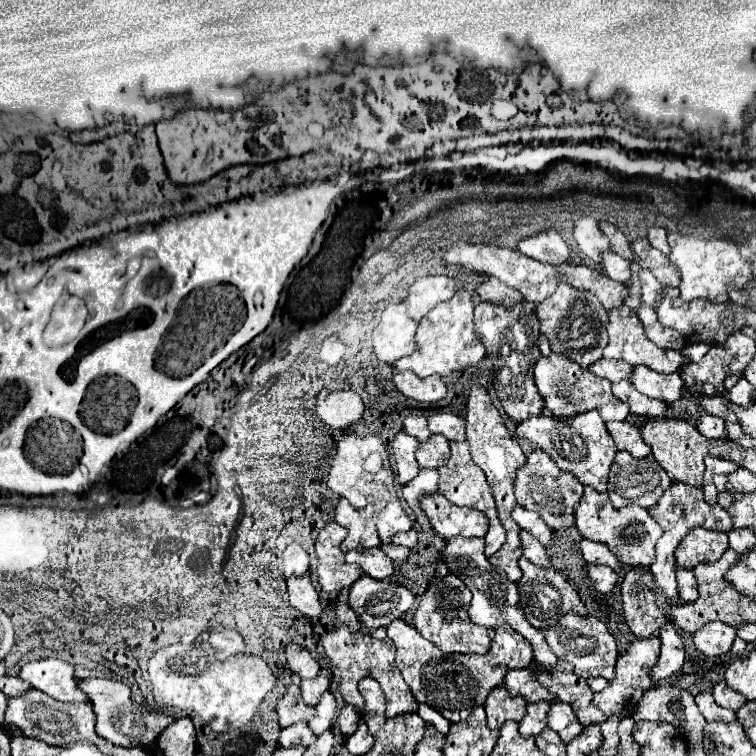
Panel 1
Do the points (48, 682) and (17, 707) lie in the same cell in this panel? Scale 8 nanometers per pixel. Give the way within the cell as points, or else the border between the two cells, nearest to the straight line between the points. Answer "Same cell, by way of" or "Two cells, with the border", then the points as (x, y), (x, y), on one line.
Two cells, with the border (31, 687), (37, 688), (38, 690), (45, 692), (48, 696), (51, 696), (52, 698), (59, 700), (60, 702), (72, 701), (77, 703), (91, 703)

